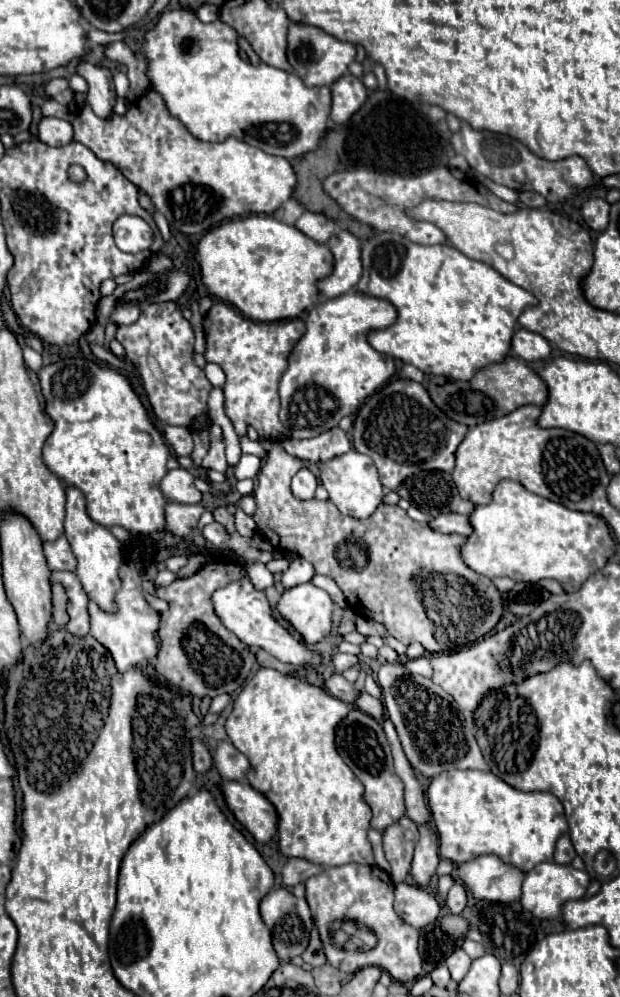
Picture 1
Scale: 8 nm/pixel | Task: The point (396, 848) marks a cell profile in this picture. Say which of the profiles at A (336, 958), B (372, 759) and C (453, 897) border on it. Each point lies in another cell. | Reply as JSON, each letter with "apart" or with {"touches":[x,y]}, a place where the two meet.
{"A":{"touches":[391,878]},"B":{"touches":[393,823]},"C":"apart"}

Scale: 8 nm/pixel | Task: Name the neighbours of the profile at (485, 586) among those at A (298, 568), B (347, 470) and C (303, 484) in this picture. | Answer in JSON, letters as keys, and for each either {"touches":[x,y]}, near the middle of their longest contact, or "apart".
{"A":{"touches":[307,560]},"B":{"touches":[351,515]},"C":{"touches":[292,490]}}

